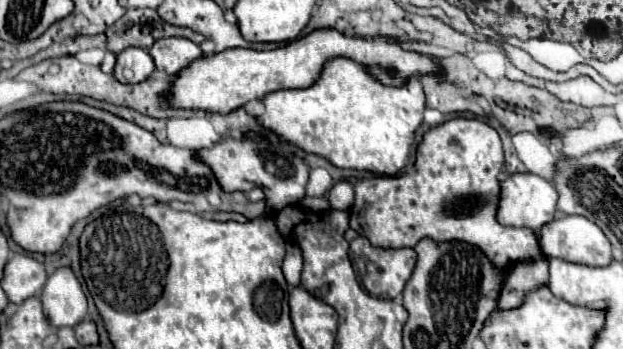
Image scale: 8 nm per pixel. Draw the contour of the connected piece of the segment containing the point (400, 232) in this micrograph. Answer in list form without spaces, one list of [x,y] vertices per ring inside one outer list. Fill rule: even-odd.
[[[454,118],[436,128],[424,132],[422,142],[416,148],[416,164],[410,174],[402,176],[374,176],[356,182],[356,202],[350,210],[350,228],[360,236],[366,236],[374,246],[402,248],[416,246],[422,238],[432,238],[434,242],[462,240],[478,246],[496,266],[508,268],[498,306],[516,308],[524,302],[524,296],[548,282],[548,258],[542,256],[538,234],[526,228],[508,228],[496,222],[496,206],[500,196],[500,172],[504,168],[502,142],[498,132],[482,120],[476,118]],[[526,258],[534,258],[532,264],[524,264]]]

